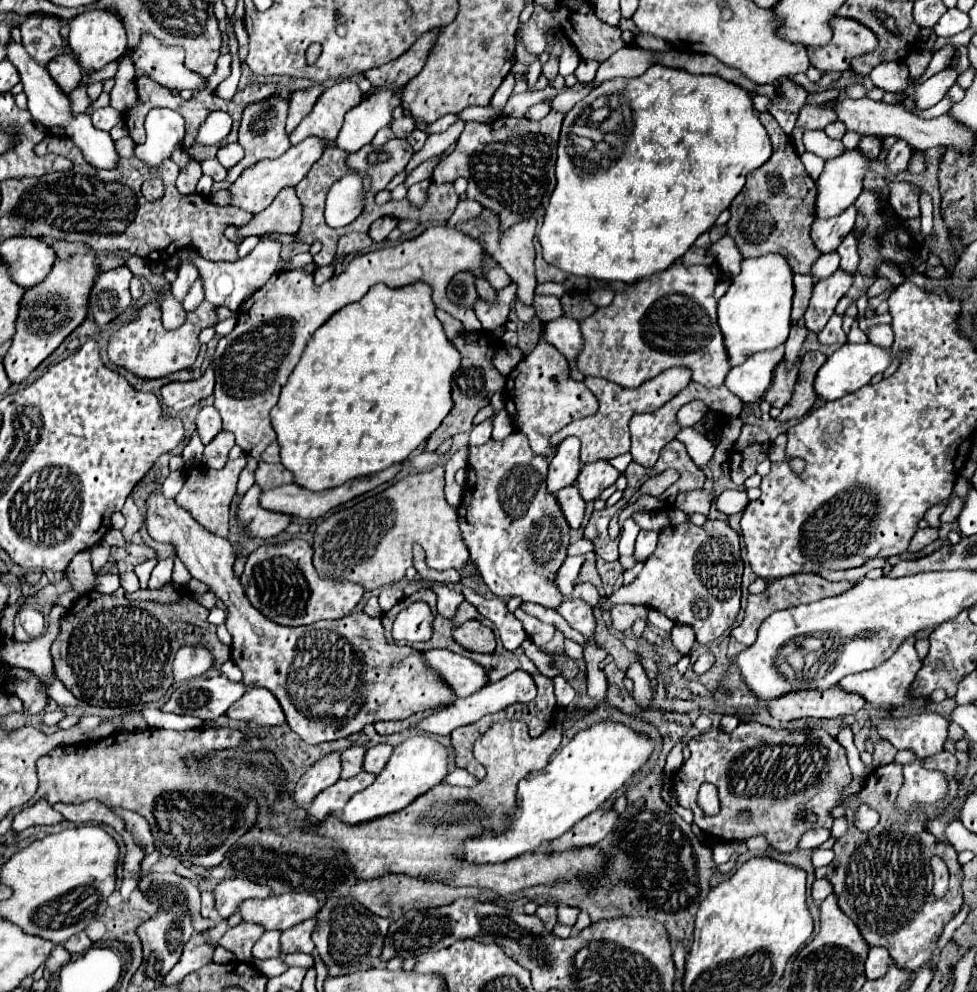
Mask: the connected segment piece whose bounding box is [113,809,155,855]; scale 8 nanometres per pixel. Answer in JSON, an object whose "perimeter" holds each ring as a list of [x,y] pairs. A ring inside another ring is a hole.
{"perimeter":[[[113,809],[113,813],[117,813],[123,819],[125,829],[131,833],[131,837],[137,841],[137,845],[145,851],[145,855],[155,851],[151,829],[149,829],[149,823],[145,821],[145,817],[137,815],[137,813],[129,813],[125,809]]]}

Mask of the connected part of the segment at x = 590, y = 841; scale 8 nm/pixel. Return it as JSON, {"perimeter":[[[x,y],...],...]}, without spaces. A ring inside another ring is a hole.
{"perimeter":[[[597,809],[585,821],[579,821],[569,833],[563,833],[549,845],[549,851],[565,851],[573,847],[585,847],[585,845],[595,845],[603,837],[607,837],[613,831],[613,825],[617,825],[617,811],[615,809]]]}

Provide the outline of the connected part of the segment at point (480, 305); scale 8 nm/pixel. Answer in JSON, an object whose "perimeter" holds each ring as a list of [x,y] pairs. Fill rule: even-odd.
{"perimeter":[[[511,283],[505,289],[497,291],[497,301],[495,303],[487,303],[483,299],[477,301],[475,315],[481,321],[485,331],[493,331],[493,329],[501,327],[507,321],[509,307],[511,307],[511,303],[515,299],[515,293],[517,293],[517,283]]]}

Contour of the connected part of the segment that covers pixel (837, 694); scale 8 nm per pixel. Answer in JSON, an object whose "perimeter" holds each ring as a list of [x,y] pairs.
{"perimeter":[[[829,687],[825,691],[801,691],[787,693],[785,697],[767,703],[773,717],[779,721],[791,721],[799,717],[835,719],[857,713],[865,705],[865,699],[855,693],[841,691],[839,687]]]}

